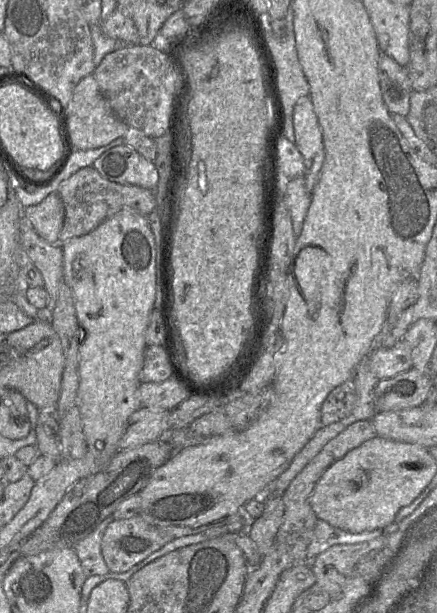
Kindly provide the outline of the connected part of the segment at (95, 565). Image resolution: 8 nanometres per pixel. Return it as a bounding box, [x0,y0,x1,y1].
[73,517,113,578]

